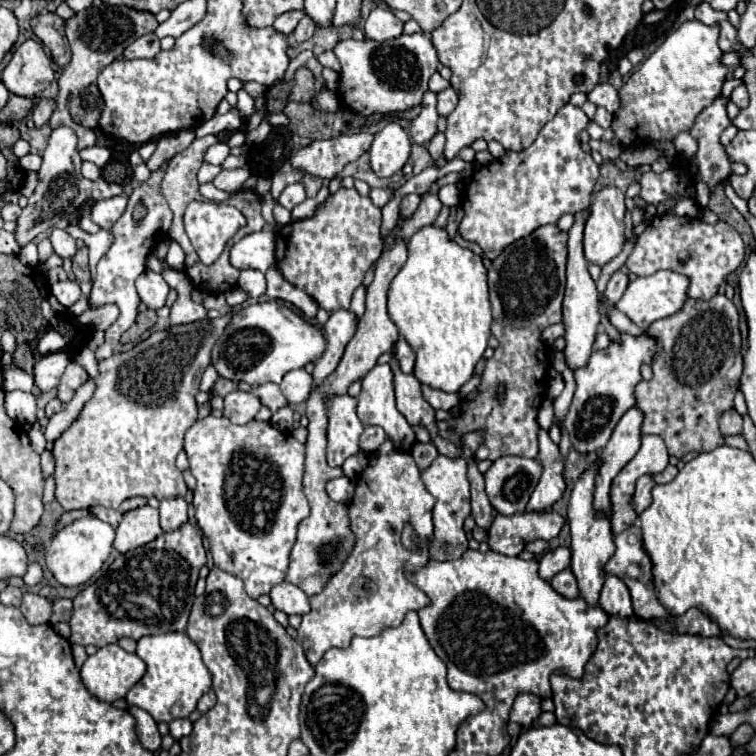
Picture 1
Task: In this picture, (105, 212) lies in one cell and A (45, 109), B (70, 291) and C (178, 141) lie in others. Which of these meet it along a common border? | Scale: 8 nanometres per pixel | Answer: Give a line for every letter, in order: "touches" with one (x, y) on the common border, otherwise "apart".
A: apart
B: apart
C: apart

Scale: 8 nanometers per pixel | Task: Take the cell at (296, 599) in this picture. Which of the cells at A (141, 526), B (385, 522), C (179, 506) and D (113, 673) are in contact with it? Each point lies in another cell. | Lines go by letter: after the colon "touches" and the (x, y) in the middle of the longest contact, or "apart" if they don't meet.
A: apart
B: touches (310, 607)
C: apart
D: apart

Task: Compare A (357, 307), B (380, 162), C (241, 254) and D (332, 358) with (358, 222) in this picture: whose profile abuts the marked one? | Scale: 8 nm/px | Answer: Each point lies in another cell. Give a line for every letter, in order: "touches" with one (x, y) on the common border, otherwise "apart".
A: touches (352, 294)
B: apart
C: touches (275, 248)
D: touches (339, 308)

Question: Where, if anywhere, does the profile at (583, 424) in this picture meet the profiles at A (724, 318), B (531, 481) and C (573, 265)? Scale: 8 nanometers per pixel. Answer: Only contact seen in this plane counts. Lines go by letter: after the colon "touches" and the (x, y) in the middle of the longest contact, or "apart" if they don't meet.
A: touches (655, 345)
B: apart
C: touches (588, 362)

